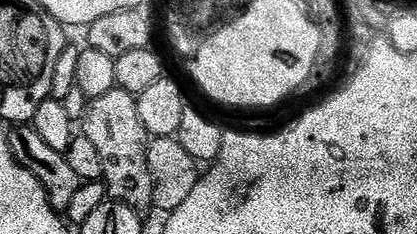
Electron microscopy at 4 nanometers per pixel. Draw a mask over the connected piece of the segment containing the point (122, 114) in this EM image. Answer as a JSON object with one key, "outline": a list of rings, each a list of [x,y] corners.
{"outline":[[[118,88],[105,92],[105,96],[90,99],[87,115],[81,123],[81,134],[97,147],[101,156],[101,181],[106,186],[108,195],[114,201],[123,202],[134,210],[143,212],[146,211],[146,206],[152,205],[153,180],[149,176],[147,159],[149,135],[145,124],[141,124],[141,112],[137,112],[138,103],[136,95]]]}

